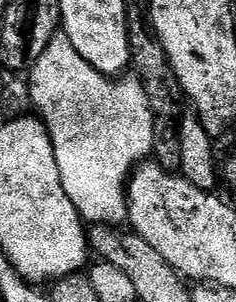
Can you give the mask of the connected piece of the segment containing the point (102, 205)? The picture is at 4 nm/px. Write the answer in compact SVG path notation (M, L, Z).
M56 36L56 38L51 41L51 49L40 56L34 66L31 67L29 71L29 81L31 83L32 107L34 107L36 111L39 109L39 111L37 111L38 117L41 119L43 125L46 126L48 132L51 133L53 152L57 156L57 168L61 172L61 184L65 188L69 200L73 200L73 204L79 214L88 223L113 227L118 227L120 224L126 223L129 218L127 214L127 184L131 181L135 167L148 161L148 159L152 157L157 137L155 132L155 113L153 112L153 108L149 108L149 96L145 96L143 83L134 76L123 76L116 80L114 77L97 72L97 68L93 68L93 64L81 60L77 48L73 48L73 44L66 36Z

